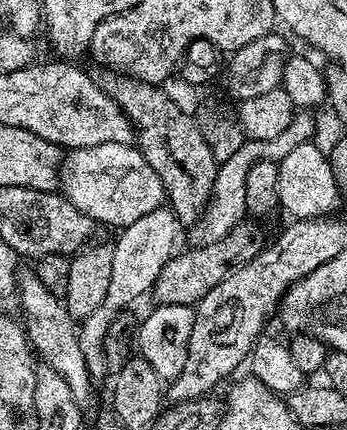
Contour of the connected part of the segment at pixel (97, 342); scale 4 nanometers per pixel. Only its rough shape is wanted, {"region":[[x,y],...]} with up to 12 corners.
{"region":[[170,208],[139,217],[114,242],[105,301],[78,326],[94,382],[108,378],[105,335],[154,288],[174,254]]}

